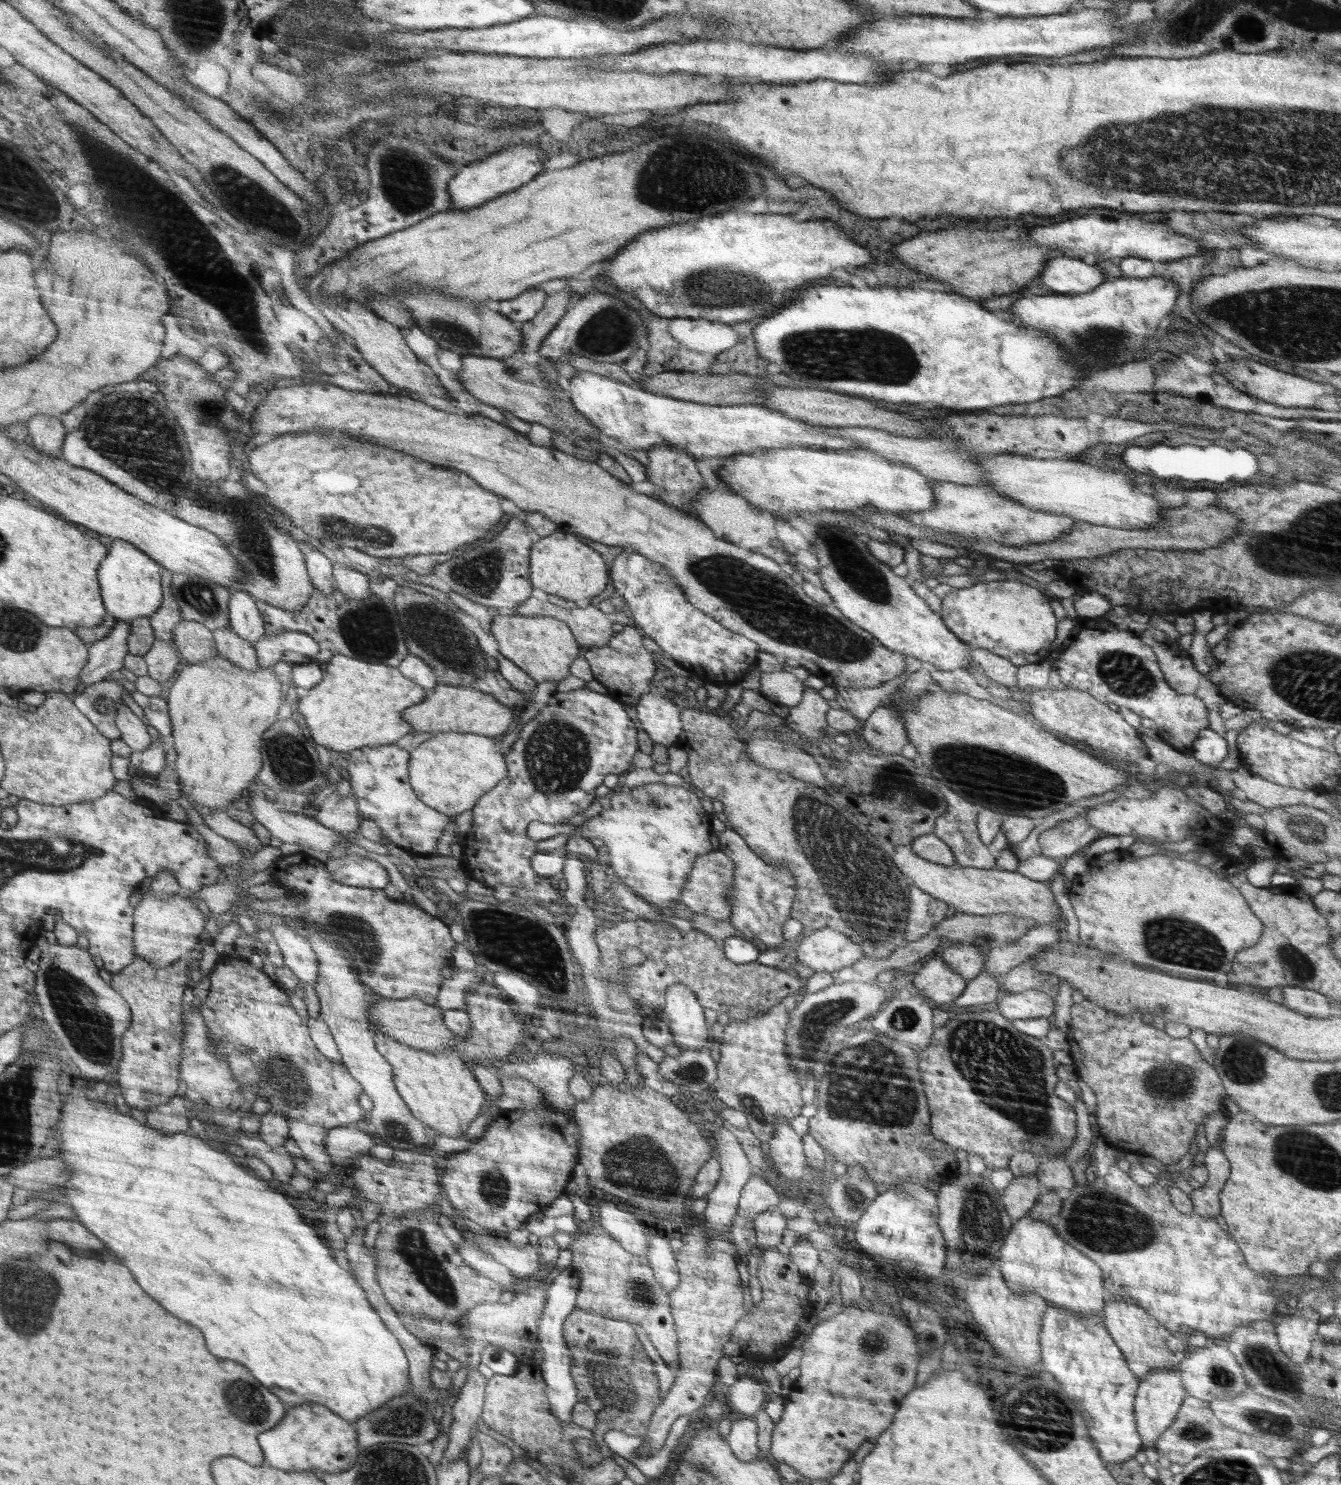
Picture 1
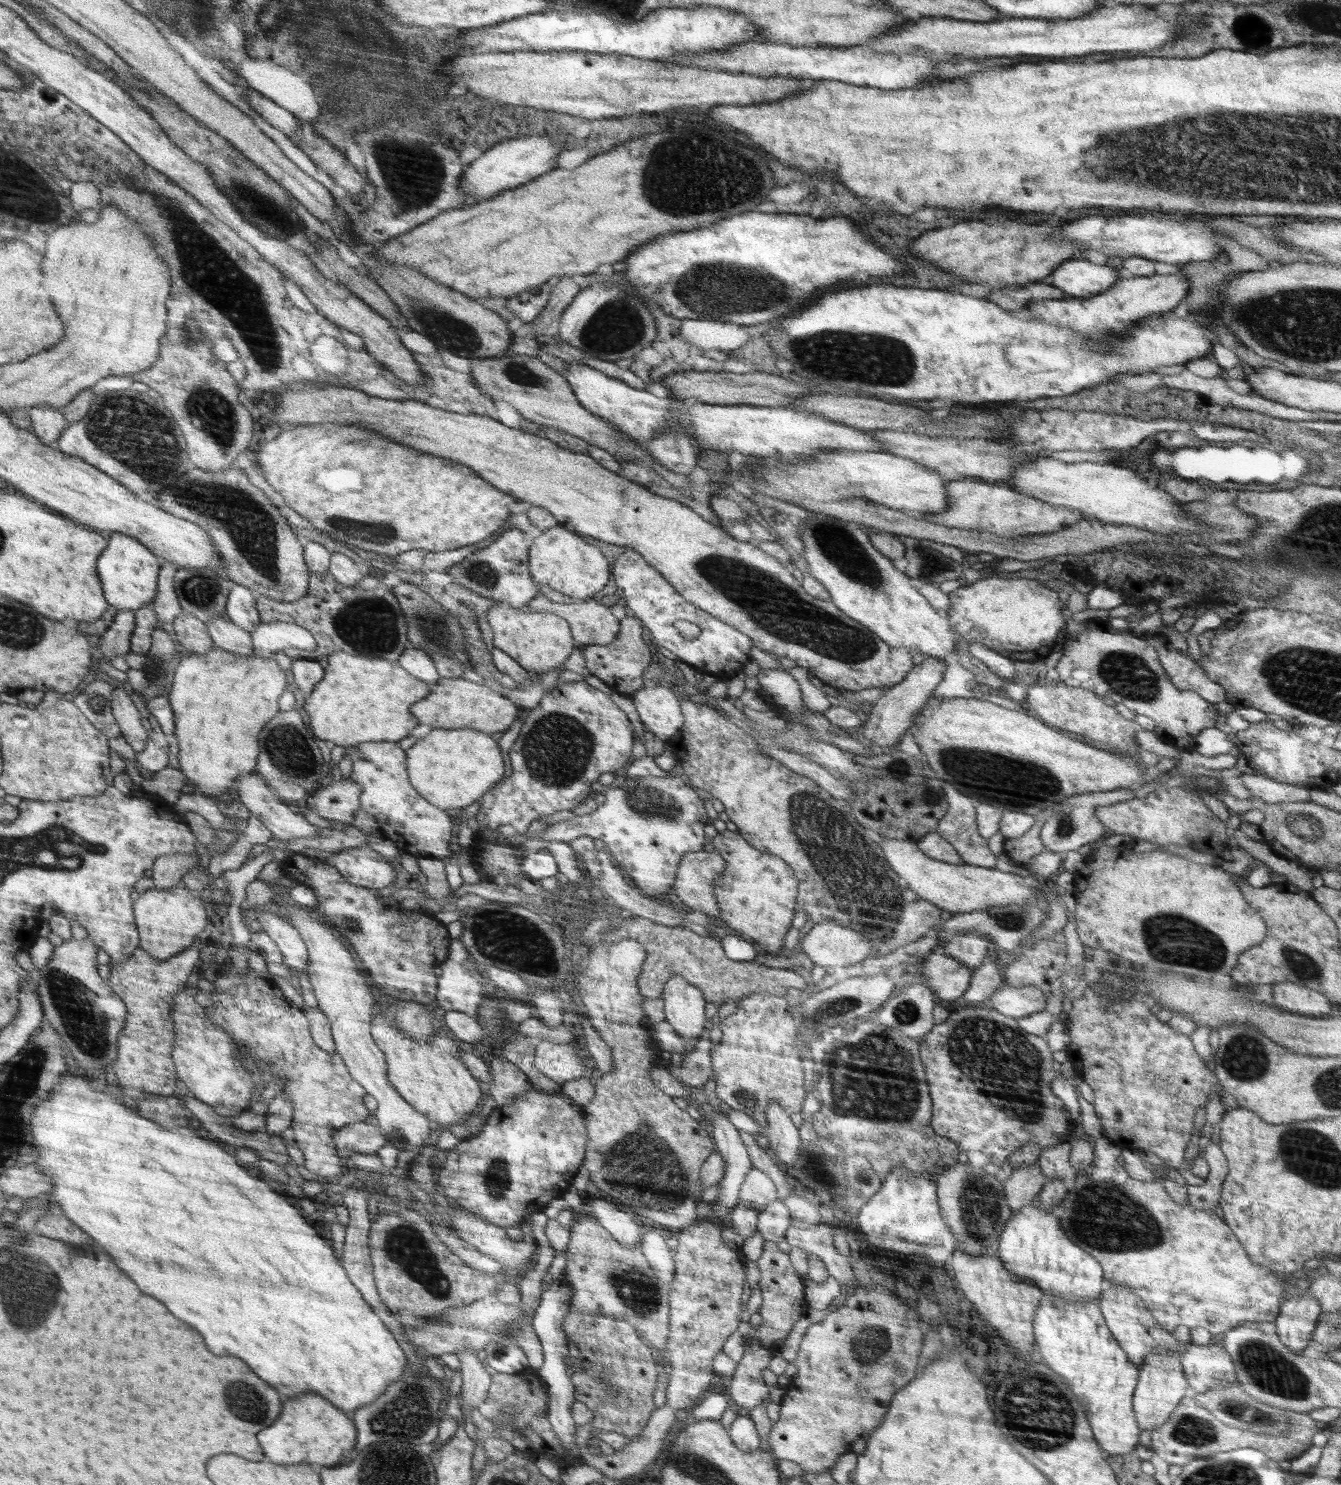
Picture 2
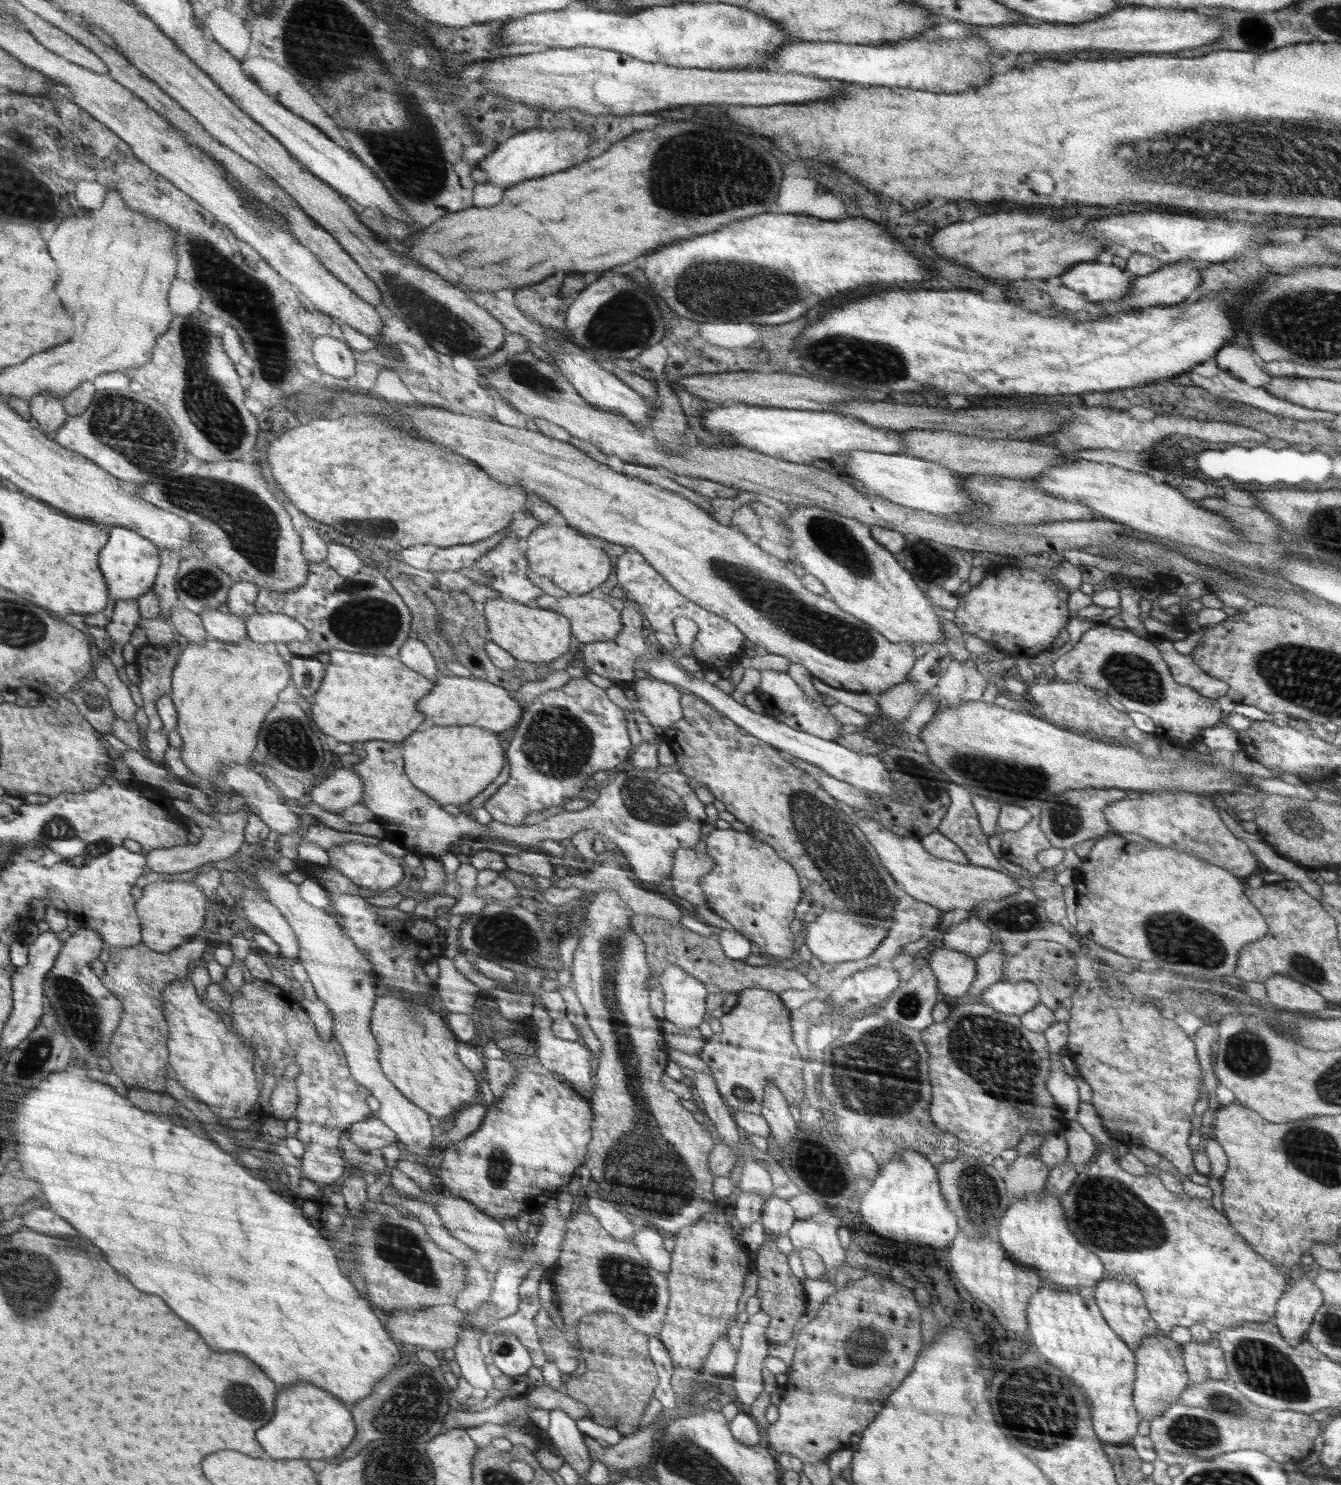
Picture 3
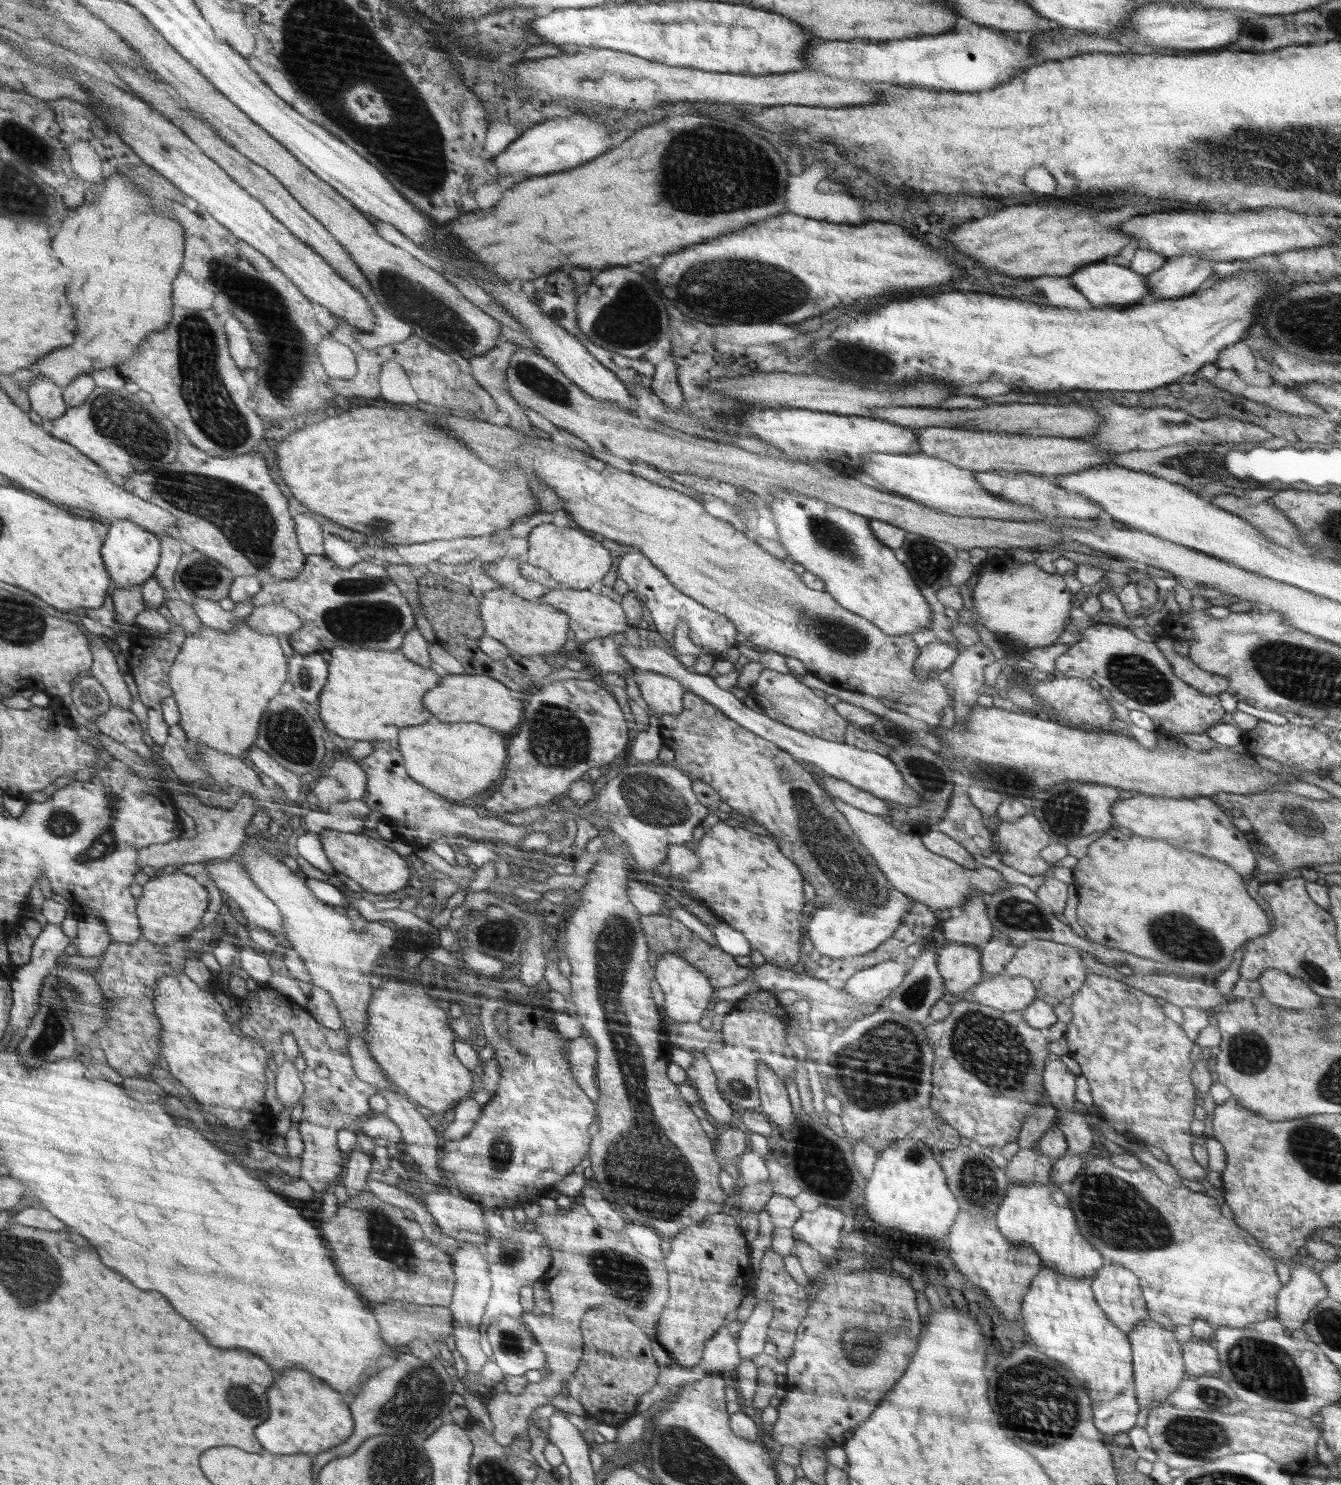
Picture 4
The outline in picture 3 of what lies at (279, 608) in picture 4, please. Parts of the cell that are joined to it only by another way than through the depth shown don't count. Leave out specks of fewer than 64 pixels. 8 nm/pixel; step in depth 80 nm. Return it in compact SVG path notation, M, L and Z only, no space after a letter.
M253 614L245 620L247 636L256 644L268 644L269 642L307 642L309 632L307 628L285 614Z

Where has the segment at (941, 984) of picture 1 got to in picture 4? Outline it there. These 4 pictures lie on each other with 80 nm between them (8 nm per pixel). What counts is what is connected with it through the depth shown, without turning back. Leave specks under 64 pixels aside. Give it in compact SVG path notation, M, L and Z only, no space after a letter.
M945 944L938 952L938 970L945 981L946 992L961 996L985 976L982 966L984 945Z

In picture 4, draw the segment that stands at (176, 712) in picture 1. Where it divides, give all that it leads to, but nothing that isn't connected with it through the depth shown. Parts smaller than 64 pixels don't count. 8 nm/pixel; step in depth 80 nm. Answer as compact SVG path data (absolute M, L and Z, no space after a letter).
M246 616L239 620L239 624L231 632L220 632L202 624L198 632L190 632L169 672L172 697L177 702L180 713L179 724L188 738L182 744L188 758L202 767L197 754L203 744L226 754L242 756L256 743L262 713L278 695L286 678L286 656L282 654L277 635L266 636L252 630L247 625Z

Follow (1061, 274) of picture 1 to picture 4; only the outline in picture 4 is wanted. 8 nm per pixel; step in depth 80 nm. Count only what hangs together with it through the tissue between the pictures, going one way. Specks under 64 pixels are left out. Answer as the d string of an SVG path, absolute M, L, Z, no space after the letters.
M1112 260L1092 263L1074 271L1069 277L1074 282L1074 288L1096 306L1108 302L1141 302L1142 298L1149 296L1146 275L1118 266Z

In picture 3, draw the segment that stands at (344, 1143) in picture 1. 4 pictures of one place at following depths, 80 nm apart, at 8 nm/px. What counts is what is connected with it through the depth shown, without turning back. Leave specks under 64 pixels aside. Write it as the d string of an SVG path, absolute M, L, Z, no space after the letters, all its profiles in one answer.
M375 1115L353 1124L346 1134L360 1151L365 1152L375 1148L383 1149L392 1143L398 1143L396 1133Z

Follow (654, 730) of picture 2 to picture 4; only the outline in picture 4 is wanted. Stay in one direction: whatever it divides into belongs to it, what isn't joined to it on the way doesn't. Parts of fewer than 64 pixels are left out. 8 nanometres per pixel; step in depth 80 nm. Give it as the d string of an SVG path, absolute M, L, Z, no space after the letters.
M652 670L636 672L634 680L648 704L649 714L658 719L663 714L681 714L682 696L685 696L681 681Z

